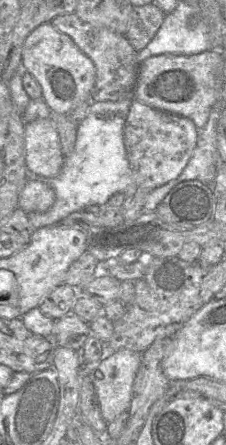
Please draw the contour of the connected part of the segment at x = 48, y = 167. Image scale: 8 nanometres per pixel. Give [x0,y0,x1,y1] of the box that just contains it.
[24,119,65,178]

